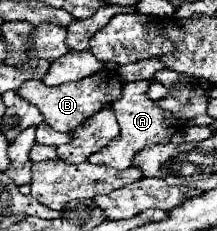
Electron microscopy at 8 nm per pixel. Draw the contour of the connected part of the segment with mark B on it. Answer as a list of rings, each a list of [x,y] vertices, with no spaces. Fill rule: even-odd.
[[[102,69],[100,73],[94,73],[92,77],[86,77],[82,81],[62,83],[62,85],[56,85],[56,87],[48,87],[42,81],[26,81],[18,89],[18,93],[28,103],[32,103],[32,105],[36,105],[40,109],[40,113],[44,115],[44,121],[50,127],[54,127],[56,131],[68,133],[68,131],[74,131],[76,127],[80,127],[84,121],[88,121],[88,117],[96,115],[100,109],[106,109],[116,99],[120,99],[122,85],[124,85],[124,81],[120,79],[120,75],[116,71]]]

